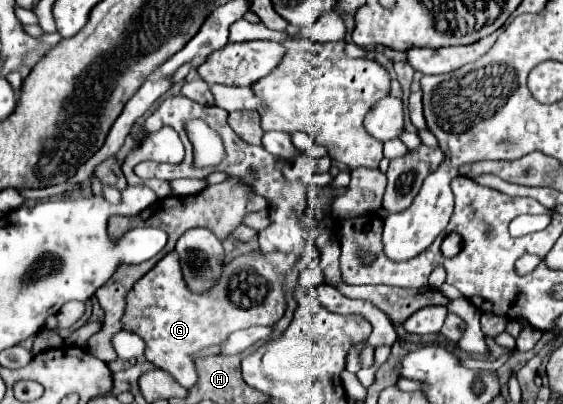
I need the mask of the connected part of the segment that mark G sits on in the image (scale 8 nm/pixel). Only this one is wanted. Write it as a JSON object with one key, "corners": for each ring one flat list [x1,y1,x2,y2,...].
{"corners":[[175,252,163,256,129,292,123,316,125,330,147,342,145,358,167,370,183,388,197,382,195,354,203,348,225,342,225,338,249,326,273,326,285,312,285,278,299,260,297,252,251,252,225,264,219,284,207,294,193,294,185,288,179,258]]}

